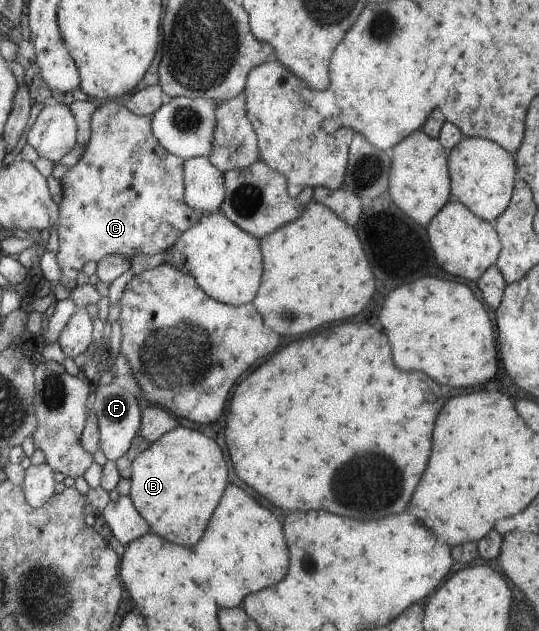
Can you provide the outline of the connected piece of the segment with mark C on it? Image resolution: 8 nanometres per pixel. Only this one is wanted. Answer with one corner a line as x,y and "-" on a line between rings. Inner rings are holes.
111,101
97,108
97,111
91,116
90,126
90,138
84,145
85,151
83,151
81,159
75,165
71,165
67,174
60,179
63,185
64,199
60,204
60,224
57,227
60,248
56,254
60,270
63,273
63,278
59,282
70,290
78,285
76,279
79,270
83,269
87,261
98,262
102,257
108,255
122,255
131,260
136,259
139,255
153,255
160,251
165,253
179,241
182,233
185,233
187,228
198,224
199,220
205,215
202,211
193,209
187,205
185,200
185,160
176,154
172,154
158,142
158,138
154,136
151,116
135,115
126,106

